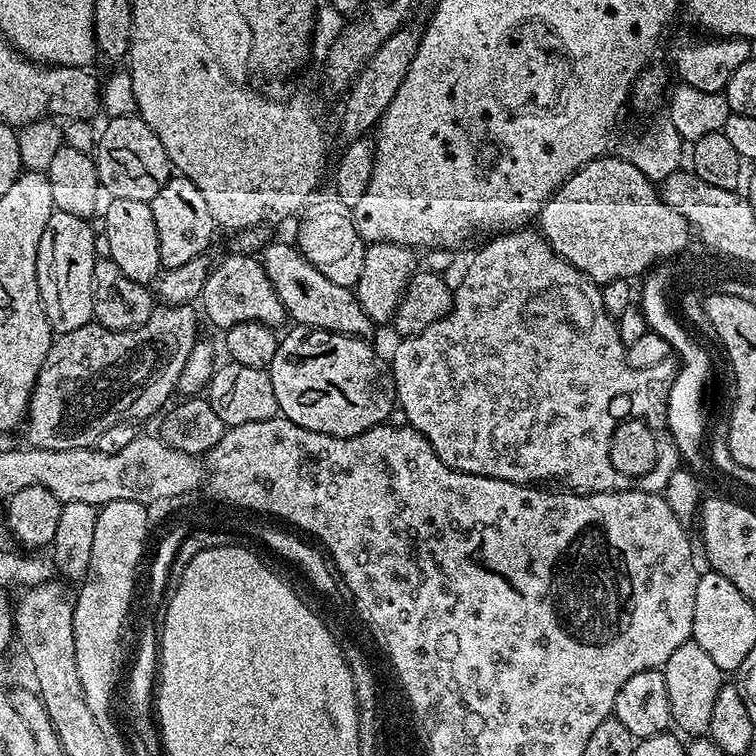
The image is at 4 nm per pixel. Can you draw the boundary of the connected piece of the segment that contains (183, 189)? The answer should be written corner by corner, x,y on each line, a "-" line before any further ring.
179,174
173,175
172,179
166,182
166,186
162,186
162,190
158,190
158,194
150,203
154,214
154,226
158,226
158,254
161,269
182,266
185,262
190,262
190,258
198,258
209,251
207,248
208,243
212,240
214,221
210,209
206,207
206,198
202,198
202,194
198,191
198,186
194,186
194,182
190,182

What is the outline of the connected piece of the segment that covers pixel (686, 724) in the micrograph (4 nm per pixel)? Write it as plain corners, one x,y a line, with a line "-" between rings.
693,639
687,640
685,644
678,646
678,650
674,650
674,654
670,654
662,671
666,678
666,694
670,694
672,724
680,727
681,733
689,732
687,735
692,738
707,733
718,690
726,682
725,673
721,672
710,659
710,654
706,654
706,650
702,650
702,646
698,646

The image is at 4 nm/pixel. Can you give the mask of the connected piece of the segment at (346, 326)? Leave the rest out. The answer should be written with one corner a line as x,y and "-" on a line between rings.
269,242
262,249
262,263
285,313
292,316
297,325
305,328
321,328
327,332
341,332
347,336
371,337
374,325
366,310
358,302
355,291
330,282
320,268
315,268
299,251
295,243

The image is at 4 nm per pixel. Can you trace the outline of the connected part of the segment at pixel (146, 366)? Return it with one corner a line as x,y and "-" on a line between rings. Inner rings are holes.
192,304
156,306
150,314
150,318
147,318
146,322
141,325
140,328
124,329
121,332
115,332
114,330
103,328
100,324
93,322
86,326
78,326
78,330
59,333
59,335
53,339
50,350
46,354
46,362
42,362
42,370
38,374
38,378
34,382
34,390
30,394
26,423
22,428
22,432
28,435
27,443
31,445
31,447
41,448
42,450
91,448
95,445
96,439
98,439
106,429
113,428
119,424
144,420
147,416
154,415
156,411
159,413
161,409
169,403
168,395
173,395
173,393
176,392
178,374
182,374
182,366
186,366
186,358
190,358
190,350
194,350
194,346
196,345
198,333
196,333
195,311
197,312
197,309
193,307

